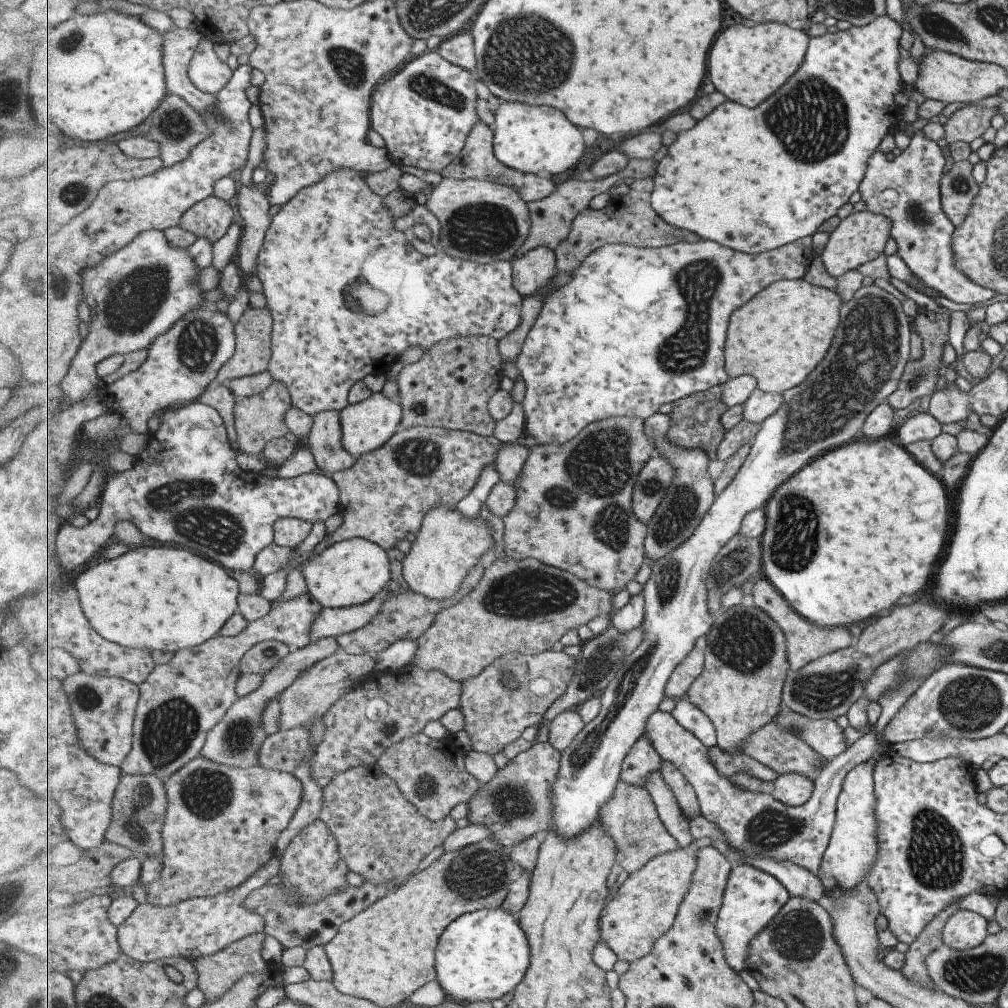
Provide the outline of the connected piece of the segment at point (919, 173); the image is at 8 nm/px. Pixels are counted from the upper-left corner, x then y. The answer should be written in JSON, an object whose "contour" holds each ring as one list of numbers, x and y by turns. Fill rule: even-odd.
{"contour":[[922,129,915,130,907,147,892,160,885,159,879,151,871,154,868,172,857,192,867,211,891,221,889,237,895,242,895,255,903,260,912,276,951,302,971,304,972,307,989,300,995,293,973,284,954,267,950,249,954,226,940,205,939,181,945,166,943,162,943,154,935,141,928,139]]}

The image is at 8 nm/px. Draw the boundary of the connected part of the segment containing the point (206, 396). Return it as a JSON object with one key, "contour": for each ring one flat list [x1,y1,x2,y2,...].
{"contour":[[213,384,200,396,199,400,216,408,224,418,230,442,236,447,238,432,234,421,234,406,238,401,236,394,229,386]]}

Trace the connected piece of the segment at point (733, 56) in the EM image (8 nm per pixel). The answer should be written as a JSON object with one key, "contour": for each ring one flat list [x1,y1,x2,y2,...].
{"contour":[[785,23,735,24,723,30,721,38,713,44,713,54,709,54,709,78,729,101,757,108,798,72,807,48,805,32]]}

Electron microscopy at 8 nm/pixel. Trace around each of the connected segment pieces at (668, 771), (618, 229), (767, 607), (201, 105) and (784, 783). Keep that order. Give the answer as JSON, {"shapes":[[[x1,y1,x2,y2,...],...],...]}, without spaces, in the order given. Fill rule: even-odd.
{"shapes":[[[663,759,662,764,661,774,677,797,683,814,688,819,699,817,702,814,702,808,693,785,685,778,680,768,674,765,673,761]],[[653,178,637,179,631,185,627,197,611,199,604,209,587,209,578,214,572,224,569,236,561,241,555,250,558,258,557,270,573,275,578,266,589,258,592,252,611,243,653,248,673,245,678,242,696,243,703,240,698,234,690,230,668,223,653,208,653,191,655,188,656,182]],[[756,578,753,587,753,598,755,605,761,607,769,616,780,624,788,640,789,660,793,662,791,671,798,671,804,668,808,662,815,661,819,657,833,651,844,649,851,644,851,636,847,628,838,627,820,627,816,623,809,622,804,616,801,616,791,606,788,599,777,590,777,587,767,578]],[[175,28,165,32,164,67,171,93,181,95,196,111,207,113,218,104,217,95,199,90,189,79,189,64,205,36,196,28]],[[785,773,773,782,773,795,792,807,800,807,812,796,814,782,799,773]]]}

